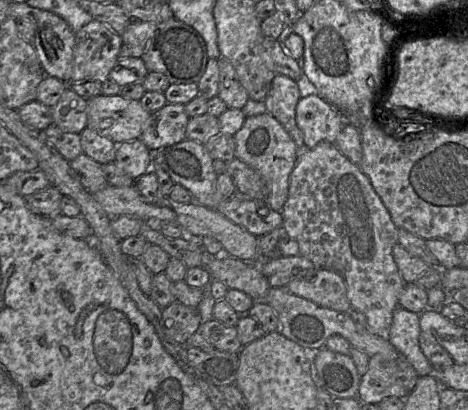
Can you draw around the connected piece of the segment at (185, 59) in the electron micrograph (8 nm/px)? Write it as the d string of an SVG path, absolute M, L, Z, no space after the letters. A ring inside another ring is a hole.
M175 18L164 22L131 20L121 37L132 57L142 59L148 72L165 75L170 84L197 83L205 72L209 57L204 39L194 28Z

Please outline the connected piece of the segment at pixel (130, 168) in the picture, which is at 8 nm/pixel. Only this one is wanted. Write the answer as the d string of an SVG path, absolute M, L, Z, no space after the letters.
M141 139L126 141L118 145L114 162L132 179L137 180L151 170L153 152Z

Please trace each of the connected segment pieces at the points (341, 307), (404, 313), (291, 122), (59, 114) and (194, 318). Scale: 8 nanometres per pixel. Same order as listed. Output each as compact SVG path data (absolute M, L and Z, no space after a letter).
M317 269L311 276L291 281L286 288L321 307L340 312L351 309L344 279L332 270Z
M398 306L393 314L388 340L414 367L419 376L433 373L433 367L423 354L420 344L419 315Z
M277 74L264 99L267 112L276 118L289 133L298 148L298 157L306 148L301 130L296 123L296 106L302 96L308 93L304 81Z
M68 85L52 107L53 125L64 132L80 134L87 127L87 100Z
M174 301L162 309L162 324L164 332L173 341L186 344L187 339L199 331L202 323L197 307L190 307Z

